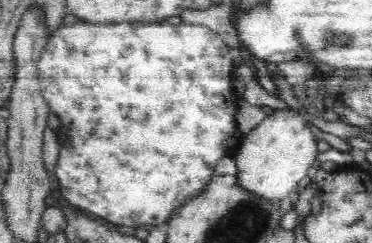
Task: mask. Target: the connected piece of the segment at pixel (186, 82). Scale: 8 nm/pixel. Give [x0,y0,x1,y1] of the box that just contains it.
[38,20,240,226]

